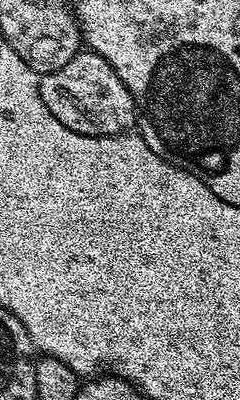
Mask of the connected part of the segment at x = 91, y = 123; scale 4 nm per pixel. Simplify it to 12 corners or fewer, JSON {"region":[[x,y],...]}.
{"region":[[89,48],[41,75],[48,112],[72,132],[111,138],[138,108]]}

